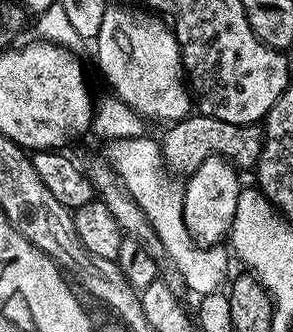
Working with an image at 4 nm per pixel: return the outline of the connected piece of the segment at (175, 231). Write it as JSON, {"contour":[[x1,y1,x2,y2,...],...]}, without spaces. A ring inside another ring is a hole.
{"contour":[[109,94,102,100,101,107,98,105,94,111,92,129,94,133,115,138,106,146,103,157,117,172,126,190,133,196,134,202,150,220,151,227,161,240,164,255,168,259,171,258,172,267,181,272,184,287,195,292,197,296,218,293,222,289,221,284,224,285,227,280,225,272,229,260,231,261,230,255,225,254,226,249,222,245,199,247,189,236,184,222,183,186,165,167,160,143,156,139,154,141,143,136,124,136,129,128,139,124,138,118,135,110,130,109,115,95]]}

